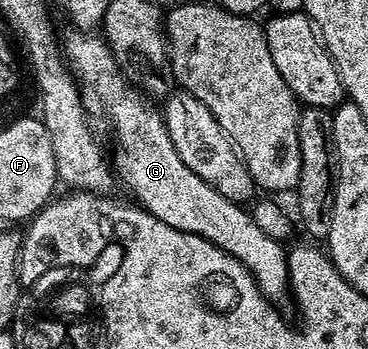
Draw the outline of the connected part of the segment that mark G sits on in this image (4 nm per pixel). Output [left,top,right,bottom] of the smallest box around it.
[64,30,291,306]

